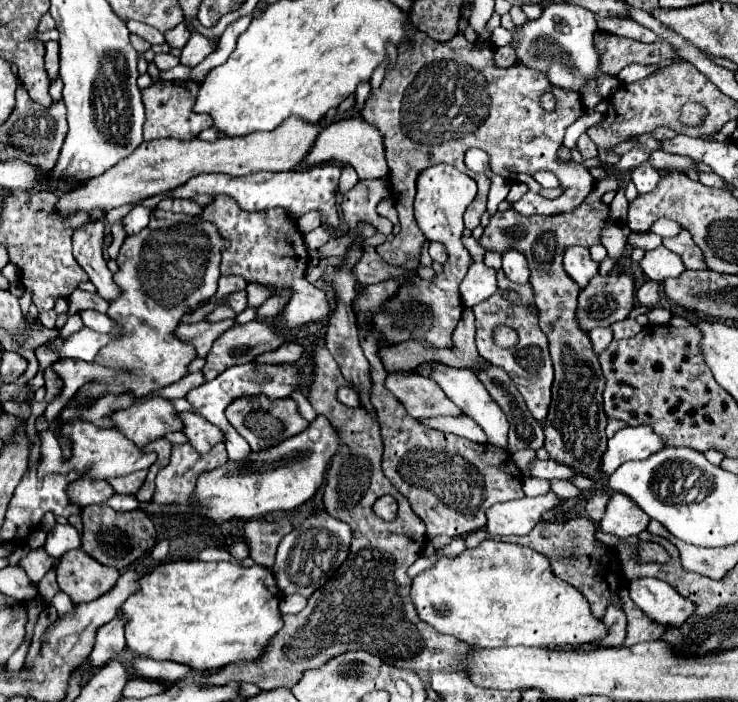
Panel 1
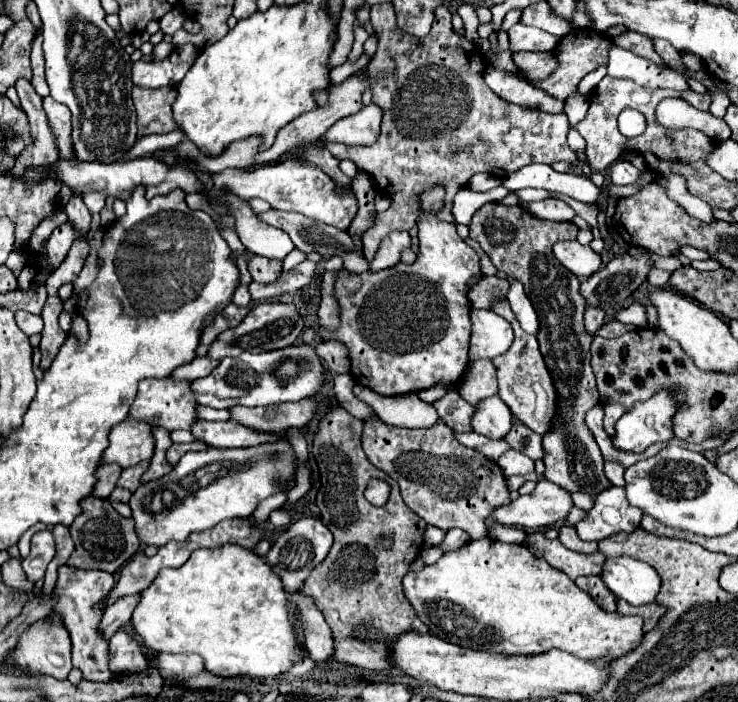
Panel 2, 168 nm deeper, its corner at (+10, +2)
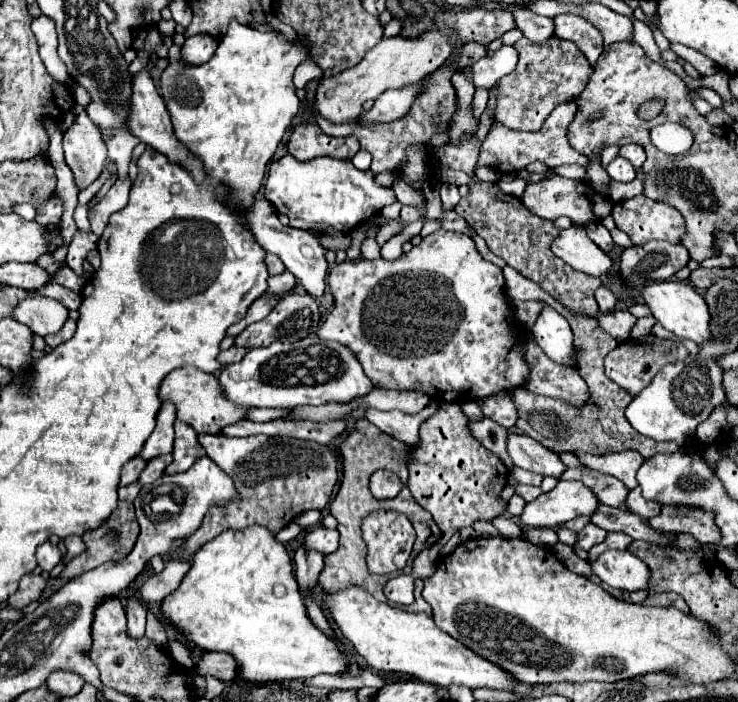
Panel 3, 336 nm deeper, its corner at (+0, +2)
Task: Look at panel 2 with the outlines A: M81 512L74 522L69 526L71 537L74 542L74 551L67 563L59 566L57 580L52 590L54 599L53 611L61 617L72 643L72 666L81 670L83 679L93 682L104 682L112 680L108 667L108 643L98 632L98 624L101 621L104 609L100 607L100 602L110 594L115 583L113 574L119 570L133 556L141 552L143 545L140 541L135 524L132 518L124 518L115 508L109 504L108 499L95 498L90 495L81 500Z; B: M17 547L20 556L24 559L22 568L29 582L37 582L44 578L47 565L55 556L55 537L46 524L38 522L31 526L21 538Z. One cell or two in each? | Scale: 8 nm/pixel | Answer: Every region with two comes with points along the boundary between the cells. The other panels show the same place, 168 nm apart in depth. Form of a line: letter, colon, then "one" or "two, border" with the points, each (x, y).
A: two, border (67, 563), (71, 566), (85, 569), (101, 569), (112, 574)
B: two, border (46, 529), (41, 529), (32, 537), (30, 552), (24, 559)

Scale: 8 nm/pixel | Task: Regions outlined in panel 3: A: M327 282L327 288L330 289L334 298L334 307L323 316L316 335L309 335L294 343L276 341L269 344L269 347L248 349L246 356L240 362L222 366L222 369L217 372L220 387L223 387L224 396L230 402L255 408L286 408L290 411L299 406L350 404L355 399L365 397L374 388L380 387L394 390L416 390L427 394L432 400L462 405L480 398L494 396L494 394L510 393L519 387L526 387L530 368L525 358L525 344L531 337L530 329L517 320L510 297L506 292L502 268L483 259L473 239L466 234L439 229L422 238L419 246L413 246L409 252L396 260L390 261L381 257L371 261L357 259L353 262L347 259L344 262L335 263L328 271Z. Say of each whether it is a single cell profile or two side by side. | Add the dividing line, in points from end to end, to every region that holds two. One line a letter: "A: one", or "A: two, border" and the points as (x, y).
A: two, border (316, 334), (320, 339), (333, 339), (348, 347), (375, 387)

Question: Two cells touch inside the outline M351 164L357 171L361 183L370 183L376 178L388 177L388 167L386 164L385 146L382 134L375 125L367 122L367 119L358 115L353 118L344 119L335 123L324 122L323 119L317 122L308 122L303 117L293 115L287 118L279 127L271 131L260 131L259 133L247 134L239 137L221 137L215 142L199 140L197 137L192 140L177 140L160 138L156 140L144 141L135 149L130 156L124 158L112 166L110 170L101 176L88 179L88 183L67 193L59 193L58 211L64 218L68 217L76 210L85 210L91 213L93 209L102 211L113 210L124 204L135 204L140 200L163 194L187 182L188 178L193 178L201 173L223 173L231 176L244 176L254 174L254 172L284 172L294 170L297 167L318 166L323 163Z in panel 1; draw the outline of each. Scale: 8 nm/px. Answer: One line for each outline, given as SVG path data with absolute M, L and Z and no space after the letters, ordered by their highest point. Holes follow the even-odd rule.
M293 115L271 131L247 134L239 137L221 137L215 142L199 140L177 140L160 138L144 141L130 156L112 166L101 176L88 179L88 183L67 193L59 193L58 211L64 218L76 210L91 213L93 209L113 210L124 204L135 204L140 200L163 194L187 182L201 173L223 173L244 176L254 172L284 172L300 167L307 157L319 133L328 127L323 119L308 122Z
M361 115L330 123L328 127L325 127L319 133L319 137L315 140L307 157L300 162L300 167L318 166L318 164L327 162L351 164L357 171L361 183L370 183L376 178L388 177L382 134L375 125L367 122L367 119Z

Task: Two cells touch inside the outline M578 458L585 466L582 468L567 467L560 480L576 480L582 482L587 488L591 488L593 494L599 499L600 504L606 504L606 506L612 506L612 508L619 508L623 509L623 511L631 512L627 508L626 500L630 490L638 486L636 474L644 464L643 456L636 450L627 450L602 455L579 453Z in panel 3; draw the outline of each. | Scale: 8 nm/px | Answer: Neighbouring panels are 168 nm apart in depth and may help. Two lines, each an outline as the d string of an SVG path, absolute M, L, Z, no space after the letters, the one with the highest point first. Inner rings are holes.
M636 450L602 455L579 453L578 458L591 470L608 474L608 476L613 476L613 478L623 482L628 490L633 490L633 488L638 486L636 474L644 464L643 456Z
M586 466L582 468L567 467L560 480L576 480L582 482L587 488L591 488L593 494L599 499L600 504L606 504L606 506L612 506L612 508L631 512L626 505L630 490L625 487L623 482L613 478L613 476L591 470L591 468Z

